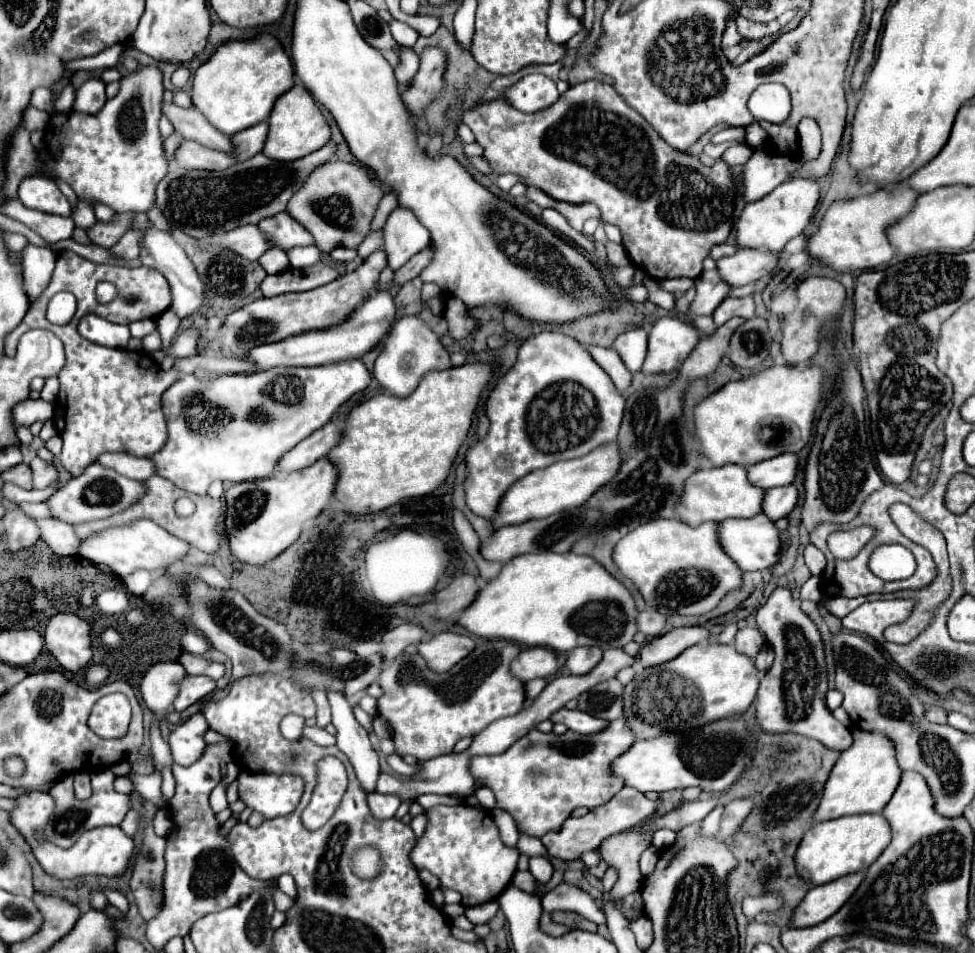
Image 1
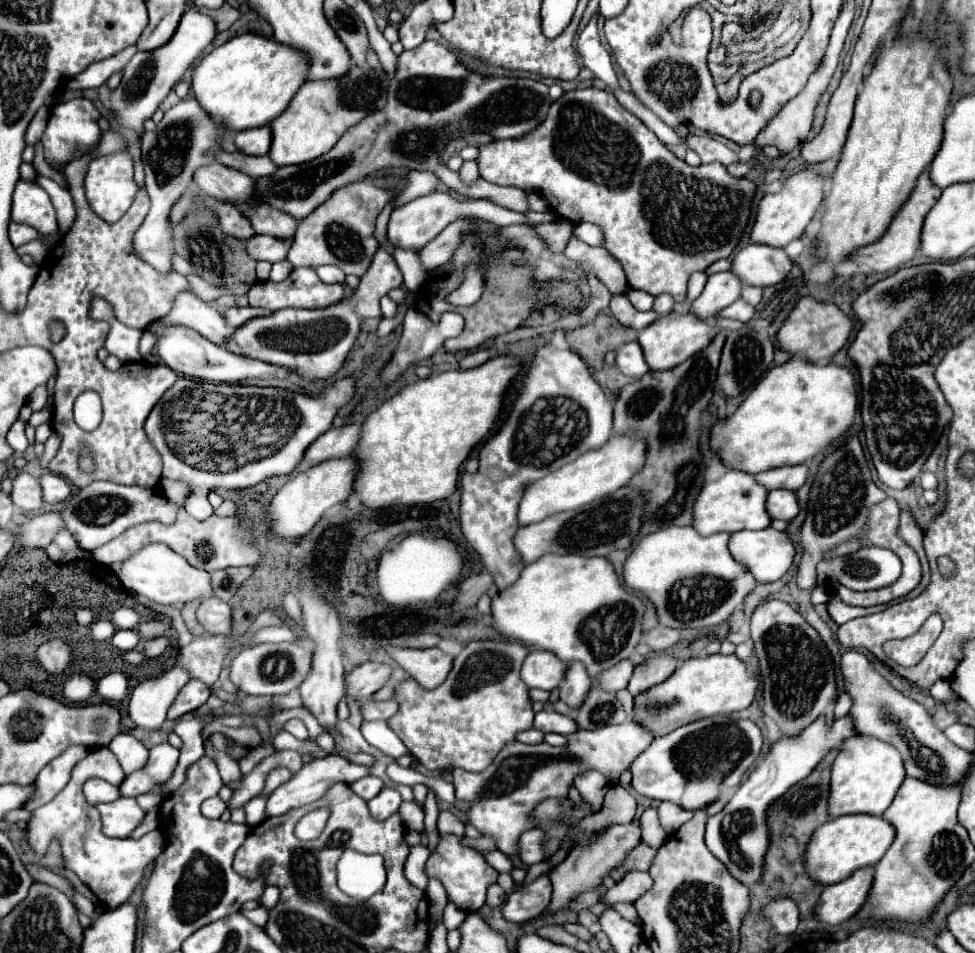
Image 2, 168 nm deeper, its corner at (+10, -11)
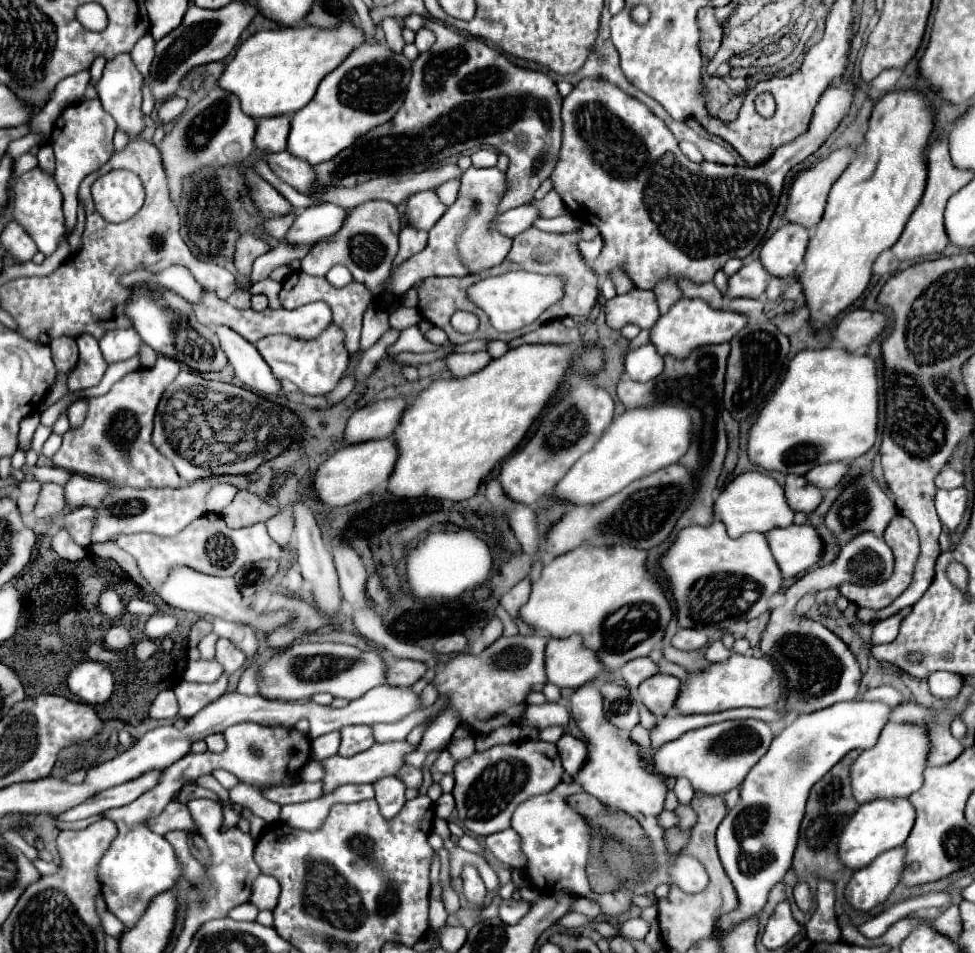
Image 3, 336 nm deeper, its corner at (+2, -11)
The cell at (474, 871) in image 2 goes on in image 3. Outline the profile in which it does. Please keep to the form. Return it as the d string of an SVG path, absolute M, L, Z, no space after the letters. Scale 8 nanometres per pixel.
M464 867L462 871L462 881L464 881L464 895L468 901L482 905L484 897L486 897L486 887L482 877L478 875L478 871L474 867Z

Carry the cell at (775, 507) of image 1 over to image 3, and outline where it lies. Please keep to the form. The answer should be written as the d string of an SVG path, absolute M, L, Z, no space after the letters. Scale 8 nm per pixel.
M786 475L784 491L794 511L812 513L822 503L822 489L808 483L804 475Z

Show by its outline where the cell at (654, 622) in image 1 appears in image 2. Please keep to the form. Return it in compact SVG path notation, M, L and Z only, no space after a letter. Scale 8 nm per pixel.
M656 625L650 631L642 633L642 641L652 649L652 651L664 651L666 647L674 645L680 639L680 631L672 629L672 627L664 627L664 625Z

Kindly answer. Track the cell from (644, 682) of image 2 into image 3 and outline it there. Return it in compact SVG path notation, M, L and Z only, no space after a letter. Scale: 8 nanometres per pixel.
M658 673L656 677L650 677L638 687L640 701L648 711L652 711L656 717L664 717L674 709L674 703L680 693L680 681L672 675Z

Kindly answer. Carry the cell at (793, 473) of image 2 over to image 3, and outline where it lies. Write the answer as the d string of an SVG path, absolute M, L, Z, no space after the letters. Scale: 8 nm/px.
M848 461L824 463L824 465L816 465L816 469L812 469L806 475L806 479L812 485L818 485L820 489L830 489L830 487L836 487L848 471L850 471L850 463Z

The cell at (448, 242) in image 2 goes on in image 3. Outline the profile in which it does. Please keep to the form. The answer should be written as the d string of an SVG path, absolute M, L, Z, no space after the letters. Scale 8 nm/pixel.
M522 205L522 207L502 213L496 219L496 229L500 229L500 233L508 237L516 237L522 231L530 229L536 219L540 219L540 211L534 205Z

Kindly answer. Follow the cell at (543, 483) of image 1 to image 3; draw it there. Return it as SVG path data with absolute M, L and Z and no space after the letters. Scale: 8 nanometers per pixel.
M660 403L628 409L612 421L612 425L594 445L594 449L580 457L580 461L576 461L570 473L564 475L560 485L556 485L554 497L562 497L576 505L604 501L632 481L646 477L656 469L678 463L690 447L690 435L692 417L682 407Z

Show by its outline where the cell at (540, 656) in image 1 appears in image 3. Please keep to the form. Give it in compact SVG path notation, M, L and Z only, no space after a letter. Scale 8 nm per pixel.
M580 635L566 639L548 637L546 645L546 675L548 681L558 687L578 689L594 681L604 671L598 655L584 647Z

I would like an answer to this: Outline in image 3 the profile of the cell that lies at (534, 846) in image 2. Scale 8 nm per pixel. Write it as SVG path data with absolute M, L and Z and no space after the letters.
M504 829L500 833L486 837L486 849L502 863L510 865L512 869L524 867L524 855L520 853L520 843L514 829Z

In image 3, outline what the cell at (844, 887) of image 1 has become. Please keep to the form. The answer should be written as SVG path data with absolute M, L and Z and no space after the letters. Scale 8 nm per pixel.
M904 845L894 847L852 875L852 881L846 887L846 899L854 909L870 911L888 899L892 889L900 883L904 851Z

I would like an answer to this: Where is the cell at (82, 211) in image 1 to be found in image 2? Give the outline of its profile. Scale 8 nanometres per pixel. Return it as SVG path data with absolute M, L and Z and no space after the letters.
M38 175L38 185L50 195L52 199L52 205L56 209L56 217L58 217L58 227L60 227L60 233L68 233L68 229L72 227L72 223L76 221L76 207L74 207L74 201L72 201L72 195L68 189L60 187L56 181L48 179L48 177L40 177Z

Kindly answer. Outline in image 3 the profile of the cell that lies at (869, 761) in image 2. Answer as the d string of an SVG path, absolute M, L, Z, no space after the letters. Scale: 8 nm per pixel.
M890 721L882 731L880 741L872 749L862 751L862 755L852 765L850 779L852 779L852 791L854 791L856 801L868 803L868 801L874 801L880 797L908 797L914 791L918 791L924 783L924 769L928 763L930 749L932 749L932 741L928 737L928 729L924 729L922 723L894 723L894 721Z

